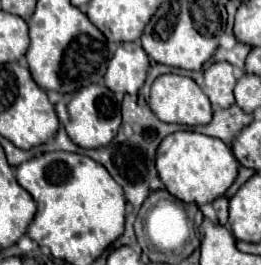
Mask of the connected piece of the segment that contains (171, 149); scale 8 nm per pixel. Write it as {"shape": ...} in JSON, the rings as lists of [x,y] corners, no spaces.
{"shape":[[[179,130],[165,137],[157,149],[155,165],[161,181],[173,197],[185,203],[197,203],[199,207],[221,197],[237,177],[237,159],[231,149],[221,139],[195,131]]]}

